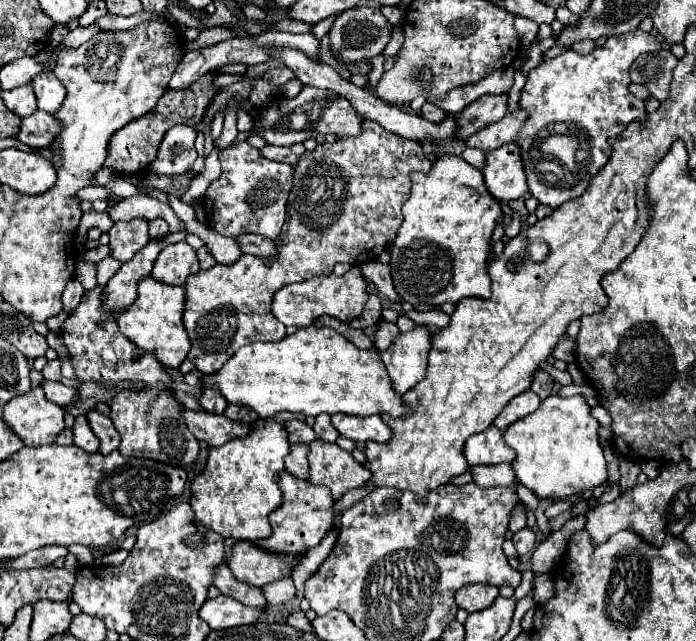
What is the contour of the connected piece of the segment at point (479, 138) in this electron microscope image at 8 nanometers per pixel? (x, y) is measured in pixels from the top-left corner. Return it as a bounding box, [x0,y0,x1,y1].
[465,108,529,152]

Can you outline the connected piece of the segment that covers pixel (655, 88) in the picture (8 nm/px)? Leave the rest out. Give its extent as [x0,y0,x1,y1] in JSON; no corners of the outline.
[631,50,677,100]

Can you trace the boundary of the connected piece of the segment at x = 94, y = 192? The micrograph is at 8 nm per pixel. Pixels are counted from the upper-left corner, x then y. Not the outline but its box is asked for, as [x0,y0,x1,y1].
[77,185,110,202]

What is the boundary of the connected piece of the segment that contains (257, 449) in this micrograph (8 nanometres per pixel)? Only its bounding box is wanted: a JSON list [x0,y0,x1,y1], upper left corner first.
[191,420,289,541]

